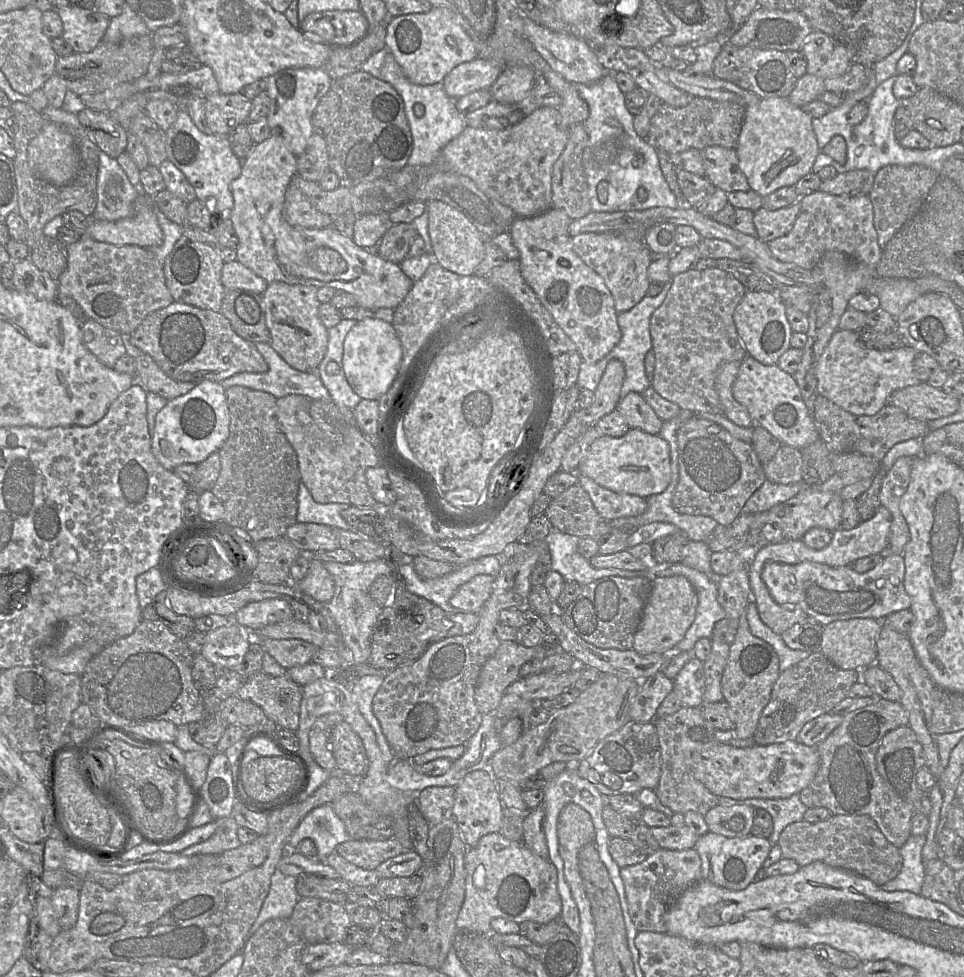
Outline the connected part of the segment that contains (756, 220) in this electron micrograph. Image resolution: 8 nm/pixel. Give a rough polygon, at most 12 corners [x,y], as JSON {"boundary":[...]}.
{"boundary":[[800,201],[753,215],[758,237],[768,243],[789,233]]}

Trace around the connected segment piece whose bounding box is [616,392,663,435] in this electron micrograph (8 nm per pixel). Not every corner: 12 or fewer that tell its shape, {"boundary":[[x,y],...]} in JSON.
{"boundary":[[637,392],[616,407],[630,429],[659,434],[663,421]]}

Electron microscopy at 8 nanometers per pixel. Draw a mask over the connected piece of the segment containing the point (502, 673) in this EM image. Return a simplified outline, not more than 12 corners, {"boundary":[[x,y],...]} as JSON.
{"boundary":[[503,641],[484,663],[474,699],[500,705],[521,667],[560,649]]}

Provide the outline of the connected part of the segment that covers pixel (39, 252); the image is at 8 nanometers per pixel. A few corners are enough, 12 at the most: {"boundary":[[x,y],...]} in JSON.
{"boundary":[[43,236],[29,259],[58,281],[67,267],[67,247]]}

